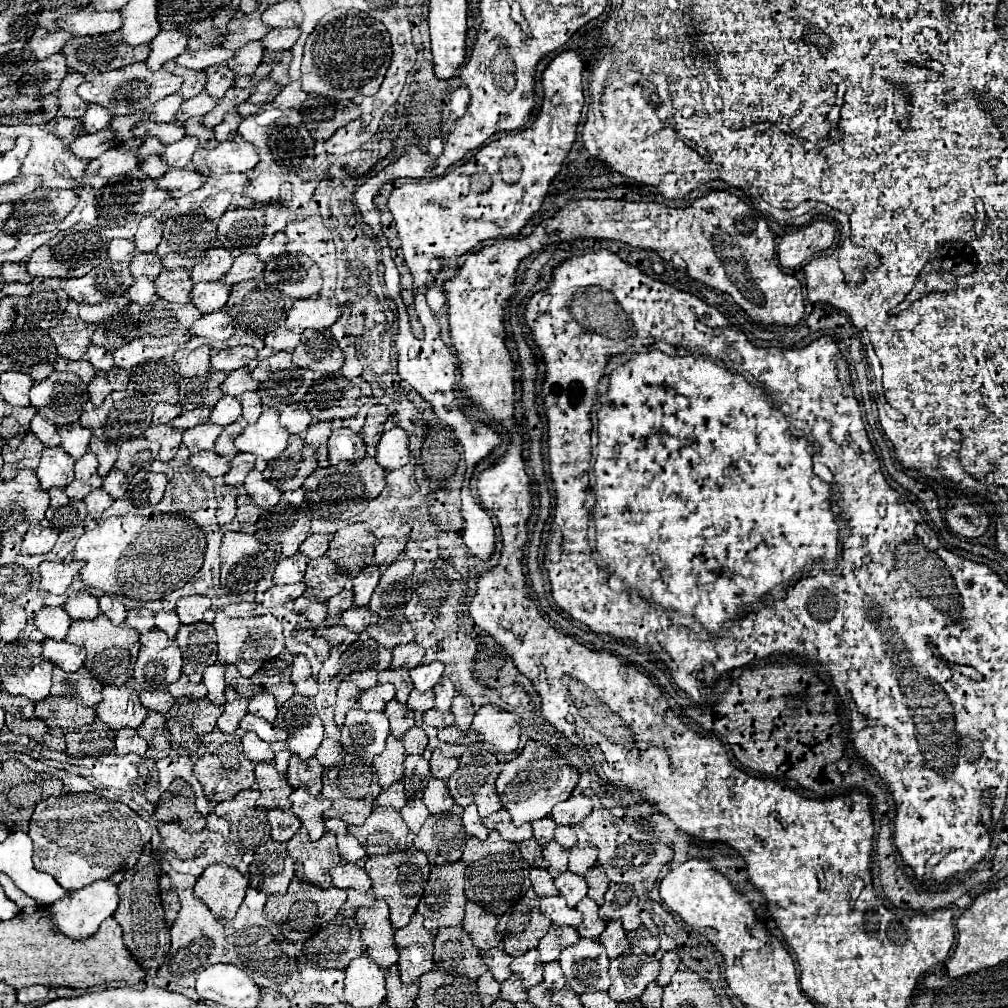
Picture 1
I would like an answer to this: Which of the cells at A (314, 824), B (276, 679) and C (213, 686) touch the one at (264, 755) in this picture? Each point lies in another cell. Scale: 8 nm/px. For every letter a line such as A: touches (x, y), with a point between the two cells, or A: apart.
A: apart
B: apart
C: apart

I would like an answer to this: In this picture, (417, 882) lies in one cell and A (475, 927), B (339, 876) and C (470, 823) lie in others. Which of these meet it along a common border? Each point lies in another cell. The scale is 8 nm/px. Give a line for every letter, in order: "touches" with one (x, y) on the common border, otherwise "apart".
A: apart
B: touches (368, 875)
C: apart

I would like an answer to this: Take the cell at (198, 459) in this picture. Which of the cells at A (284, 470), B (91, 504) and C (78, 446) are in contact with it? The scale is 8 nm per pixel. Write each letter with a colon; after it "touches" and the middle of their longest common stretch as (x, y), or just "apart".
A: apart
B: apart
C: apart

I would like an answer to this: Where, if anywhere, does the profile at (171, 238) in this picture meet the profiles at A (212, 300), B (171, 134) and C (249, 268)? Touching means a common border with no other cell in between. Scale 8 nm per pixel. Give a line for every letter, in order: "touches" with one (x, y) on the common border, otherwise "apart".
A: apart
B: apart
C: apart

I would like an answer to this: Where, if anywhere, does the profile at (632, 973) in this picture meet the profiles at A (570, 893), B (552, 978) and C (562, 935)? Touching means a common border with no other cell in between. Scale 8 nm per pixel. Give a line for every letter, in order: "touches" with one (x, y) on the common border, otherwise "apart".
A: apart
B: apart
C: apart

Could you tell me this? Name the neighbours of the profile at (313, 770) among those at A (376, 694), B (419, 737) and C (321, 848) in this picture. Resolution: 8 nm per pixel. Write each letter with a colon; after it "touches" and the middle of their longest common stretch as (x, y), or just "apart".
A: apart
B: apart
C: apart

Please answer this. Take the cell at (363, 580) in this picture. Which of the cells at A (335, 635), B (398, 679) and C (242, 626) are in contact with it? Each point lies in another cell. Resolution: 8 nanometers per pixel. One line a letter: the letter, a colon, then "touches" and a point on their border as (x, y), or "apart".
A: apart
B: apart
C: apart

